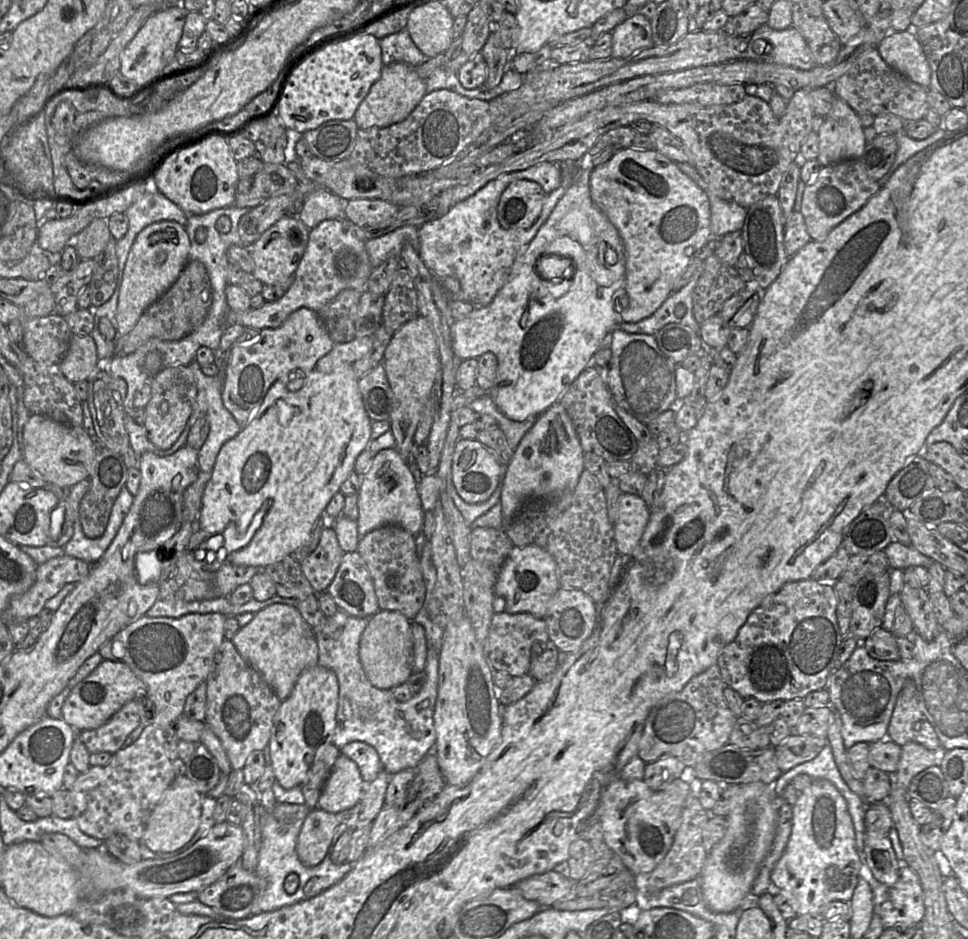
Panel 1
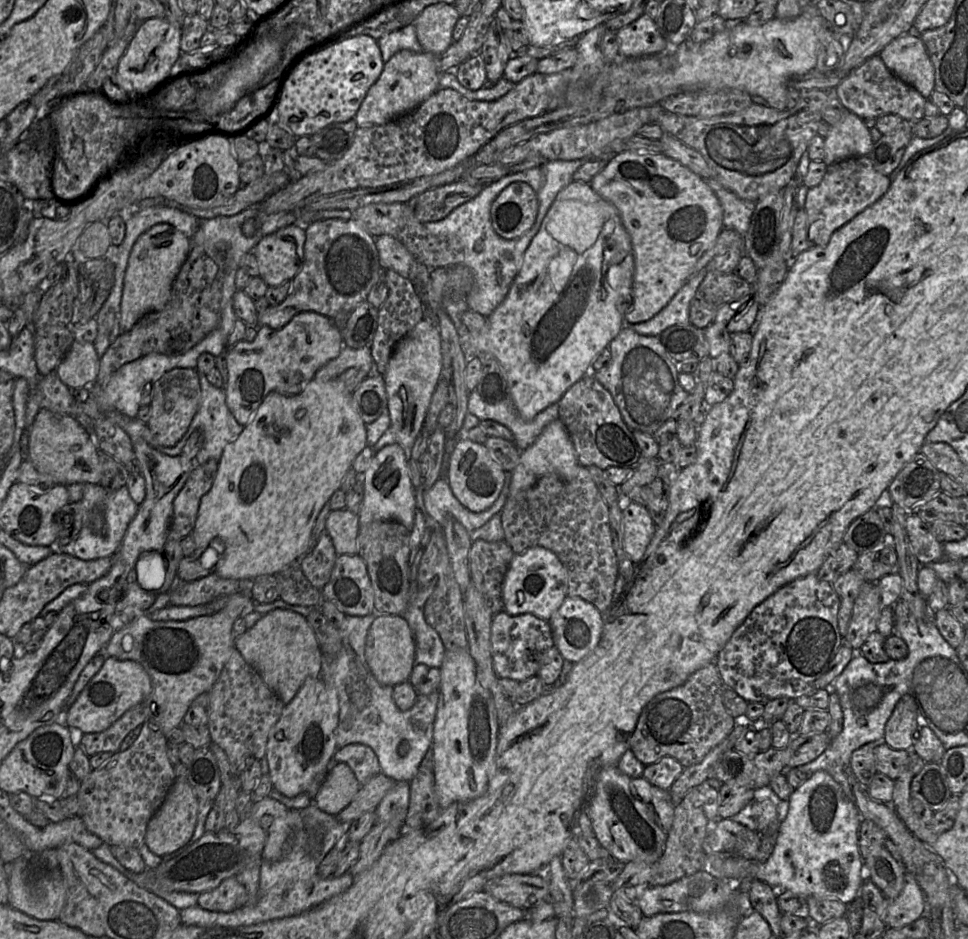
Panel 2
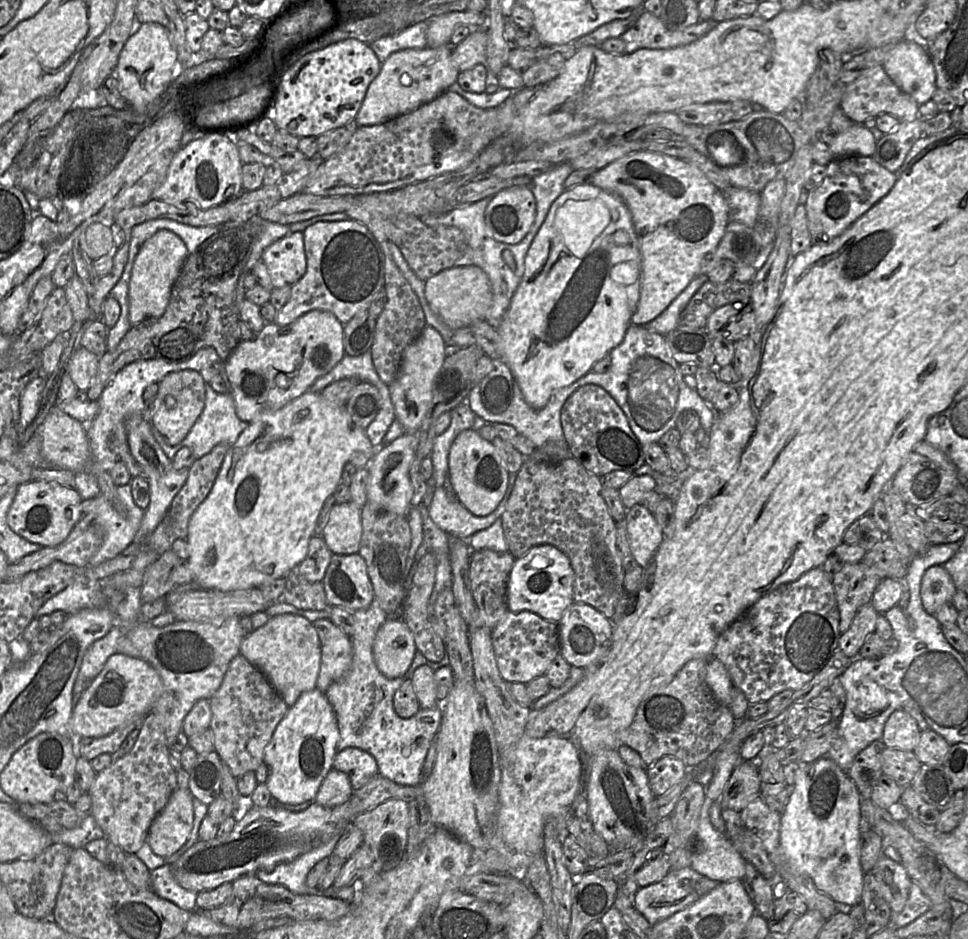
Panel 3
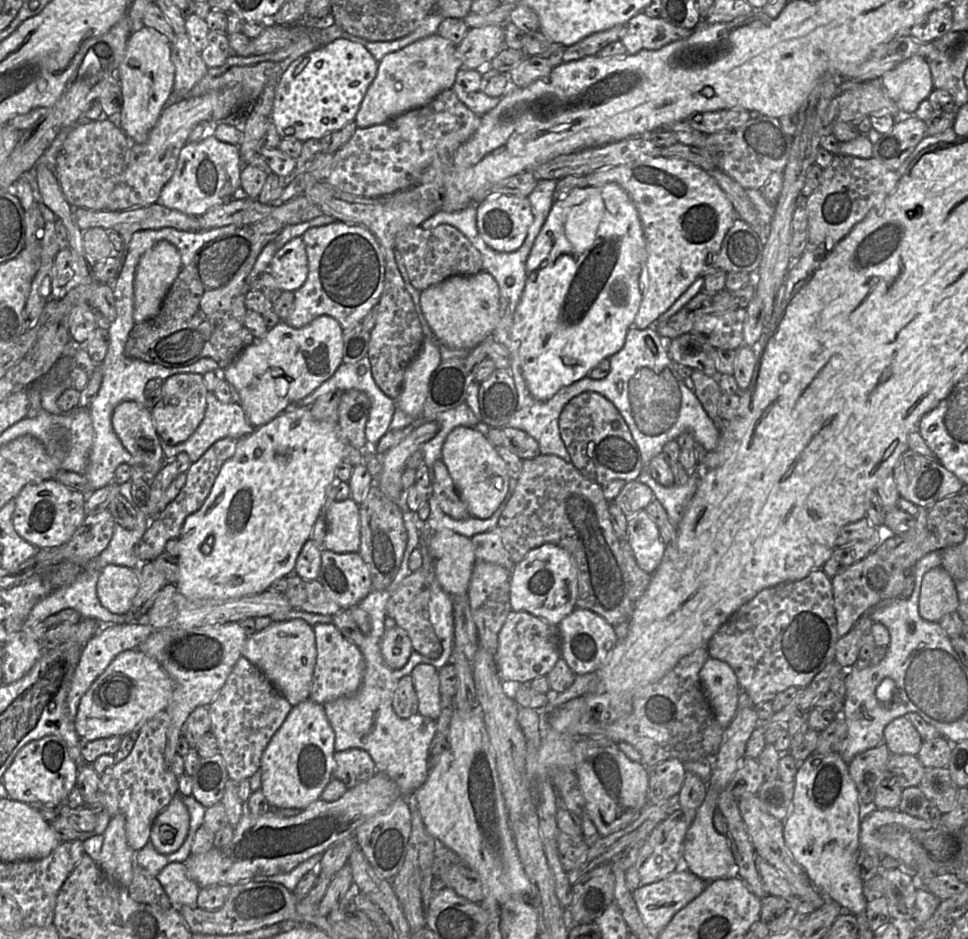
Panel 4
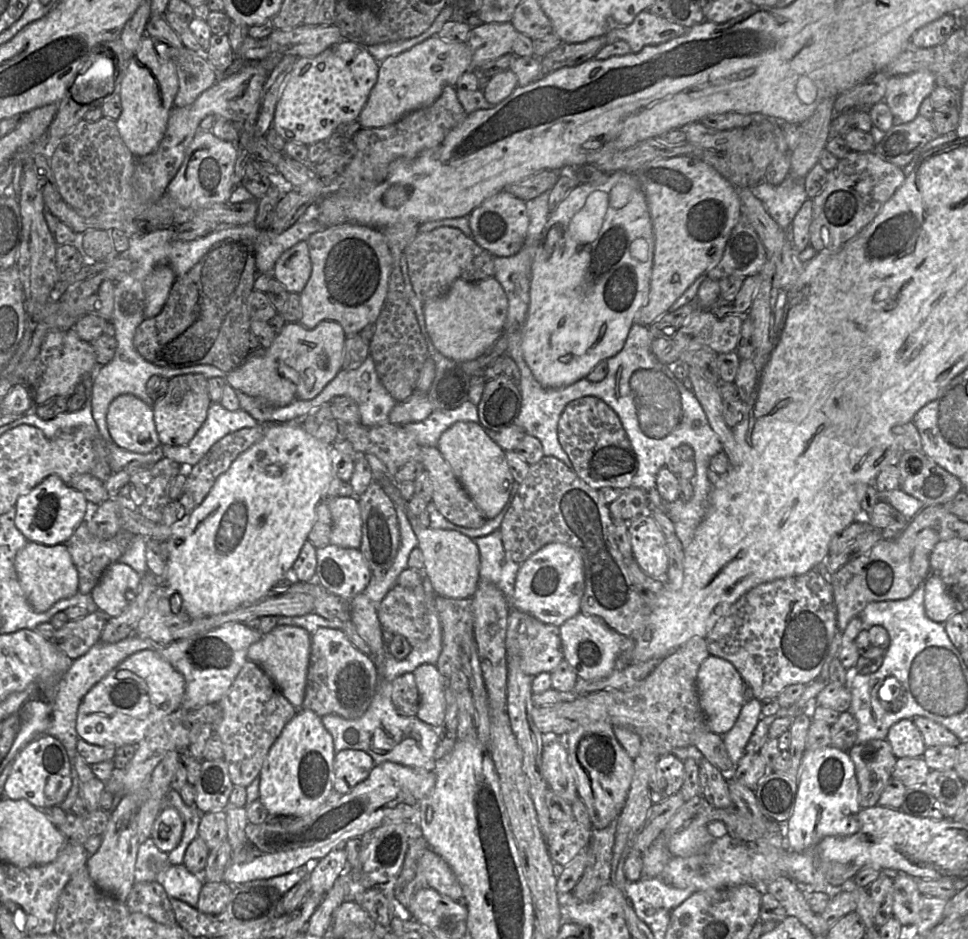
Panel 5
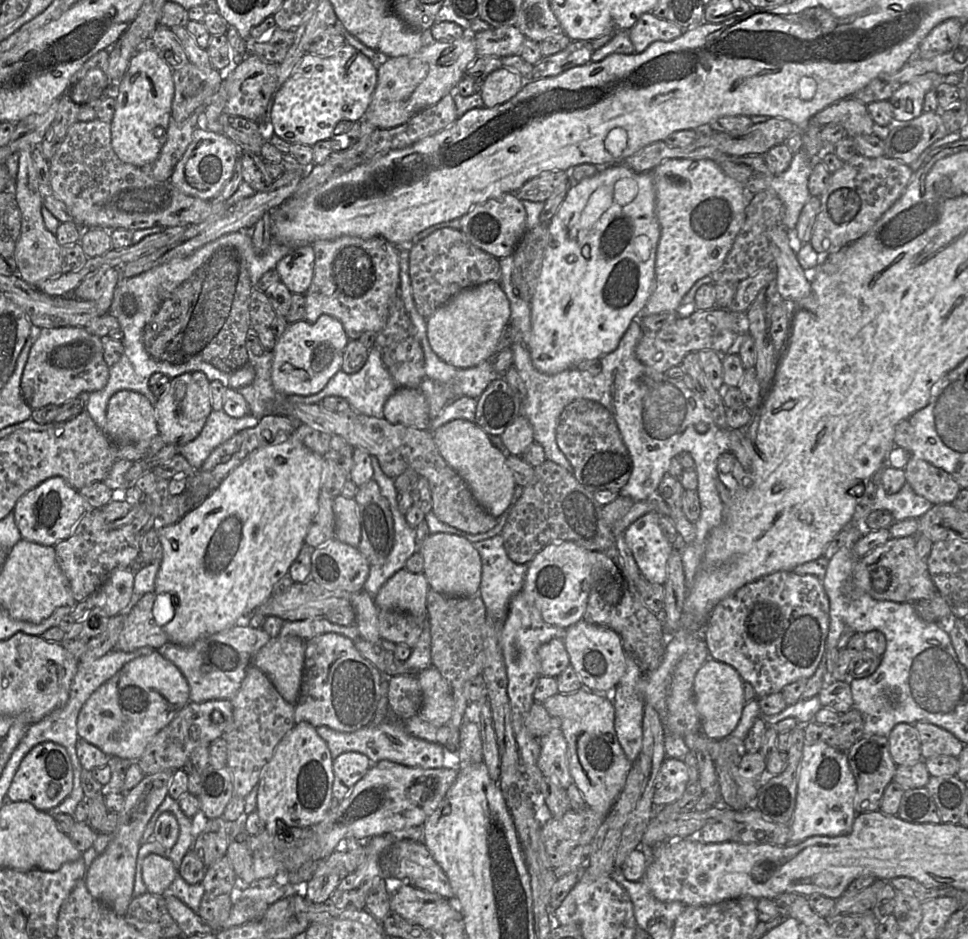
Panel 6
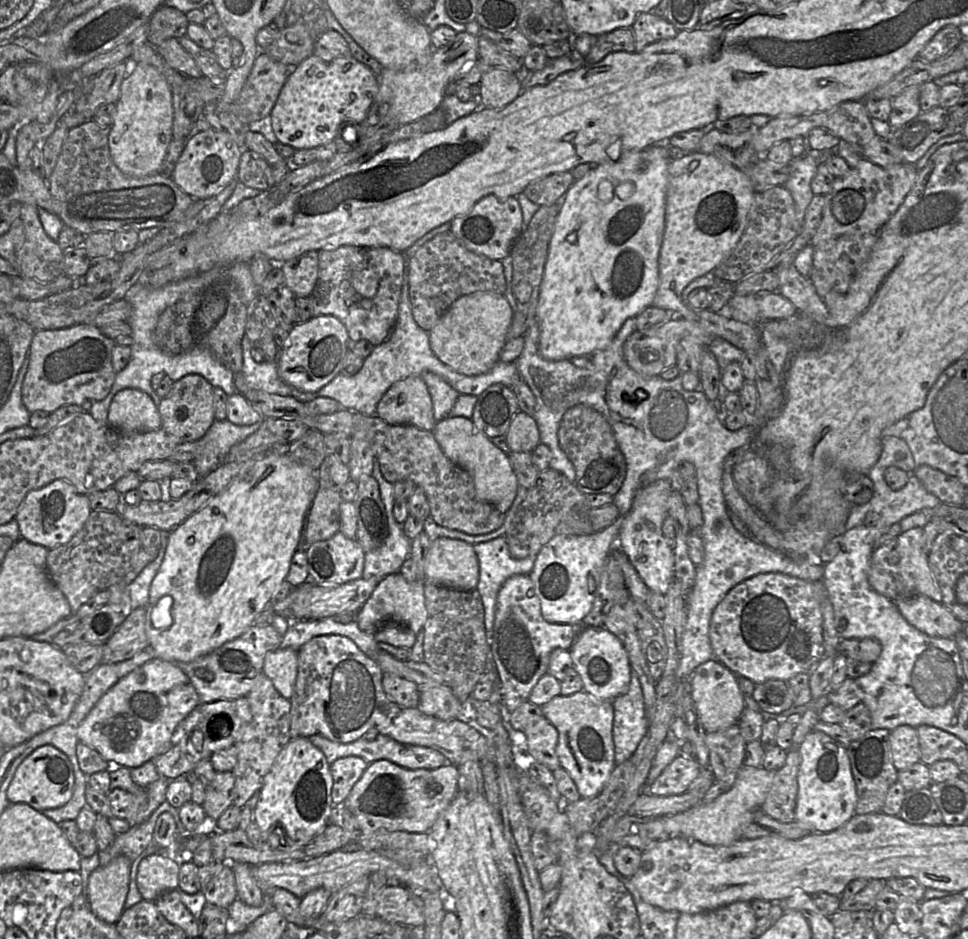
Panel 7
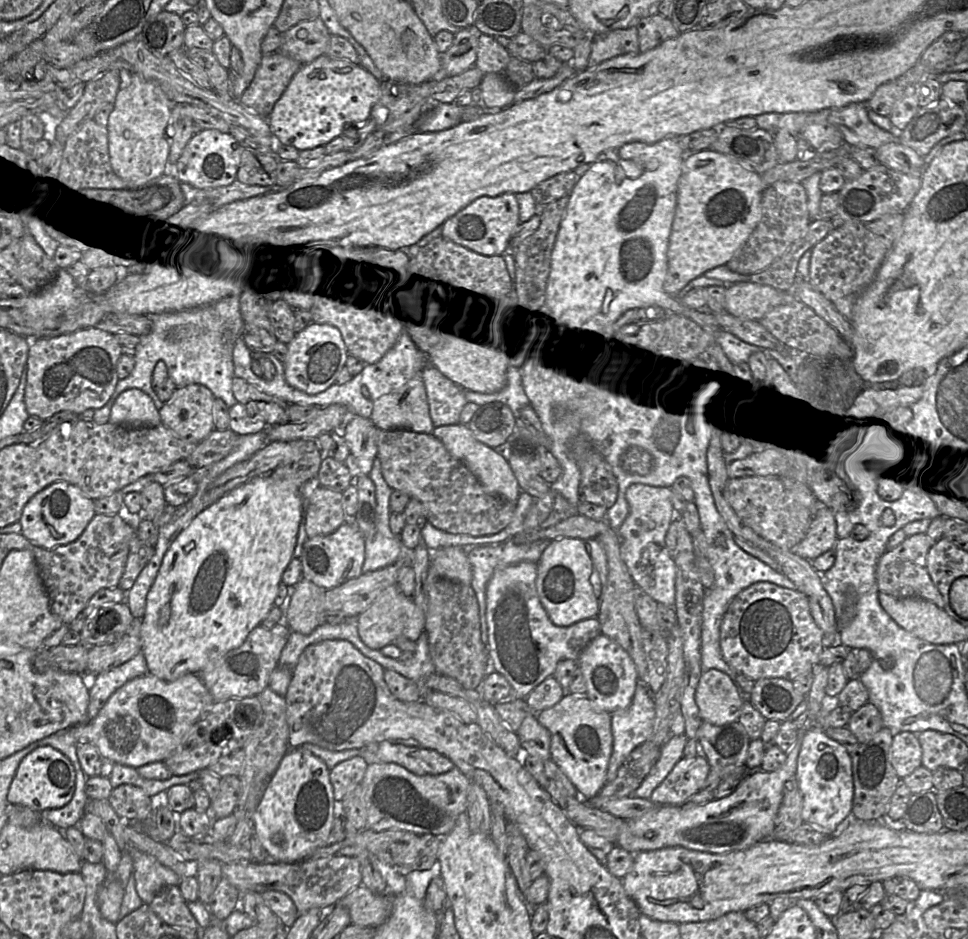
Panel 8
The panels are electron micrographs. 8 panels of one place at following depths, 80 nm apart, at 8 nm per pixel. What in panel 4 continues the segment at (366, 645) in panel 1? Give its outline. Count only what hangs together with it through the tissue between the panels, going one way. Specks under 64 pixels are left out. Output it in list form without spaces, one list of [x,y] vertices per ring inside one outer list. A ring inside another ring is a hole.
[[[395,626],[385,630],[381,643],[381,653],[385,664],[392,670],[403,668],[413,652],[412,642],[407,632]]]

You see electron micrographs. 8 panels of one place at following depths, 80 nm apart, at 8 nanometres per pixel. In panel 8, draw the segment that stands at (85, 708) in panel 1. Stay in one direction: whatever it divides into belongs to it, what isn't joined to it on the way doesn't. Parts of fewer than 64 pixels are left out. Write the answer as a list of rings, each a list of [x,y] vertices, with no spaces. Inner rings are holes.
[[[147,673],[125,683],[110,696],[96,717],[89,722],[70,727],[69,731],[75,738],[76,745],[91,743],[104,758],[113,763],[139,768],[170,757],[203,710],[214,702],[212,695],[197,674],[188,673],[174,681],[165,681]]]

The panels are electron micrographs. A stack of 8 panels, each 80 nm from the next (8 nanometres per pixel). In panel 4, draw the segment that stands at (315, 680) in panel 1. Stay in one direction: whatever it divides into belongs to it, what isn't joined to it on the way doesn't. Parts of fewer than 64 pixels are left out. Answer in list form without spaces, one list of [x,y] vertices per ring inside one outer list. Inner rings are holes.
[[[306,699],[294,706],[266,747],[260,763],[260,790],[270,806],[303,810],[320,796],[333,778],[335,734],[324,705]]]

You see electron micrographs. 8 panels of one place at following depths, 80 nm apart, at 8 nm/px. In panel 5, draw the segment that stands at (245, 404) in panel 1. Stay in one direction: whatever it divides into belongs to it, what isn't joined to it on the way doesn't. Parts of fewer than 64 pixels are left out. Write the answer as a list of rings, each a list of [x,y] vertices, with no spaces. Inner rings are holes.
[[[323,320],[313,329],[307,329],[299,322],[287,322],[269,348],[259,348],[239,367],[228,372],[226,383],[235,390],[262,399],[274,407],[285,406],[297,399],[314,398],[342,369],[346,337],[344,329],[336,321]]]

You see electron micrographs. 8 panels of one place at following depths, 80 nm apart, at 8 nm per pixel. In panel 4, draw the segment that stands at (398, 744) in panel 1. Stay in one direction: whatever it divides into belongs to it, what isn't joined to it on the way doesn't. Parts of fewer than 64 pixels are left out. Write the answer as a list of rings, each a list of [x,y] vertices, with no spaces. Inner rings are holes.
[[[413,511],[402,512],[408,532],[408,542],[400,569],[385,590],[372,590],[358,605],[366,611],[371,620],[371,631],[364,636],[359,647],[365,660],[364,676],[358,691],[347,697],[338,698],[324,705],[327,720],[335,734],[335,753],[348,749],[365,750],[375,763],[377,772],[392,779],[401,793],[409,795],[421,787],[428,778],[429,746],[437,731],[437,721],[417,713],[408,719],[400,718],[393,709],[394,693],[402,677],[385,677],[388,672],[381,653],[385,633],[386,605],[404,578],[410,574],[409,557],[419,542],[418,529],[412,521]]]

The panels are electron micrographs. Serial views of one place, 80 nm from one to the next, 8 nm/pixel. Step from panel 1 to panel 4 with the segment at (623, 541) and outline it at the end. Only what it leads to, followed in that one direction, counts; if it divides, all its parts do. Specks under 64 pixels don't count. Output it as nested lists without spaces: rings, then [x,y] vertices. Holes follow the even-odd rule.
[[[646,510],[629,516],[628,541],[639,567],[652,575],[663,559],[666,546],[657,524]]]

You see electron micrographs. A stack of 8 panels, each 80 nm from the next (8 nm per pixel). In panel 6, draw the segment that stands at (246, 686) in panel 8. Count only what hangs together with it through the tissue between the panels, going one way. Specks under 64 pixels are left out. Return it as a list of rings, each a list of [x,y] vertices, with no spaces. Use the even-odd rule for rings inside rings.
[[[245,621],[182,646],[167,643],[156,649],[183,674],[190,688],[190,702],[231,699],[239,690],[247,669],[253,665],[257,652],[271,637],[262,628],[252,628]]]

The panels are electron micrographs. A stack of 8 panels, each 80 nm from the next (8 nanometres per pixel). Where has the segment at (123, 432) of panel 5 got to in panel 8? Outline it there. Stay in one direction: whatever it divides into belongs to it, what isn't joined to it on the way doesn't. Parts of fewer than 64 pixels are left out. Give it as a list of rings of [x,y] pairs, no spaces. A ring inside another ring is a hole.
[[[131,388],[115,400],[109,422],[126,426],[154,427],[162,423],[152,398],[141,389]]]

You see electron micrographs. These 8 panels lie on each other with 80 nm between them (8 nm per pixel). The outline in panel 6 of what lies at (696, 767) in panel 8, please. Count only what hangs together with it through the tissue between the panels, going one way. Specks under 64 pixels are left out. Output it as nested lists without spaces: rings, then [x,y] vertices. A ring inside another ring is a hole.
[[[666,757],[653,784],[652,803],[663,807],[678,800],[689,785],[689,772],[683,760]]]

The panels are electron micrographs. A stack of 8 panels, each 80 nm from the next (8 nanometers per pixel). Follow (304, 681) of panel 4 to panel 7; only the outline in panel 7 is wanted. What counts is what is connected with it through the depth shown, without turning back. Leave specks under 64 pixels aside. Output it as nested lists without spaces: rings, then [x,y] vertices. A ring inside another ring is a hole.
[[[292,648],[269,651],[264,658],[263,673],[272,681],[277,691],[290,700],[298,675],[298,651]]]

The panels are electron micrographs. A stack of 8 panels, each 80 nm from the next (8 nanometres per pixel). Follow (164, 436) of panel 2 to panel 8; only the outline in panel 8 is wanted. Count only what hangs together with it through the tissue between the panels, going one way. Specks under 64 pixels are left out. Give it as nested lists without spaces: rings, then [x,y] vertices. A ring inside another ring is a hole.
[[[202,384],[177,387],[159,410],[161,421],[179,437],[199,443],[216,429],[215,400]]]

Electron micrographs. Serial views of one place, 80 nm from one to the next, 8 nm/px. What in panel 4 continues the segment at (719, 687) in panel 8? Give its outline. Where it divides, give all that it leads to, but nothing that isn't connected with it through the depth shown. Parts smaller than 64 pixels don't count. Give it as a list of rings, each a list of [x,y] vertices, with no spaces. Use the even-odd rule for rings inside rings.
[[[711,657],[699,675],[715,718],[726,729],[738,711],[740,686],[737,677],[729,664]]]

